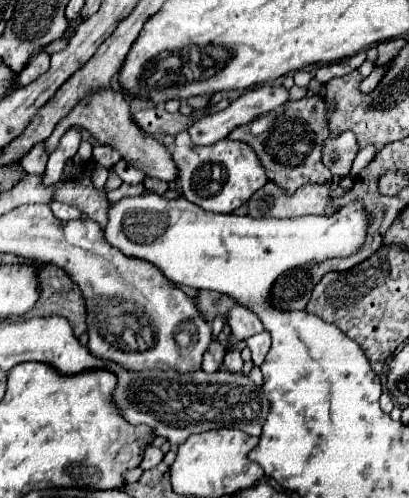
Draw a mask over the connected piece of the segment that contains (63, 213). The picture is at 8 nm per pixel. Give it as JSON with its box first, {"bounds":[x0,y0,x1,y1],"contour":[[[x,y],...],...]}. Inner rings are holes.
{"bounds":[50,203,80,221],"contour":[[[52,203],[50,209],[52,209],[52,213],[54,213],[58,219],[62,219],[62,221],[70,221],[70,219],[78,219],[78,217],[80,217],[80,211],[76,211],[74,207],[64,205],[64,203]]]}

